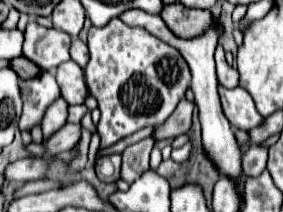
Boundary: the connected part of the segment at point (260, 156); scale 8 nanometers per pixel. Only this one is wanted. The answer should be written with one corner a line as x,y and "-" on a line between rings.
255,145
247,153
243,153
243,171
247,177
257,177
267,163
267,147

